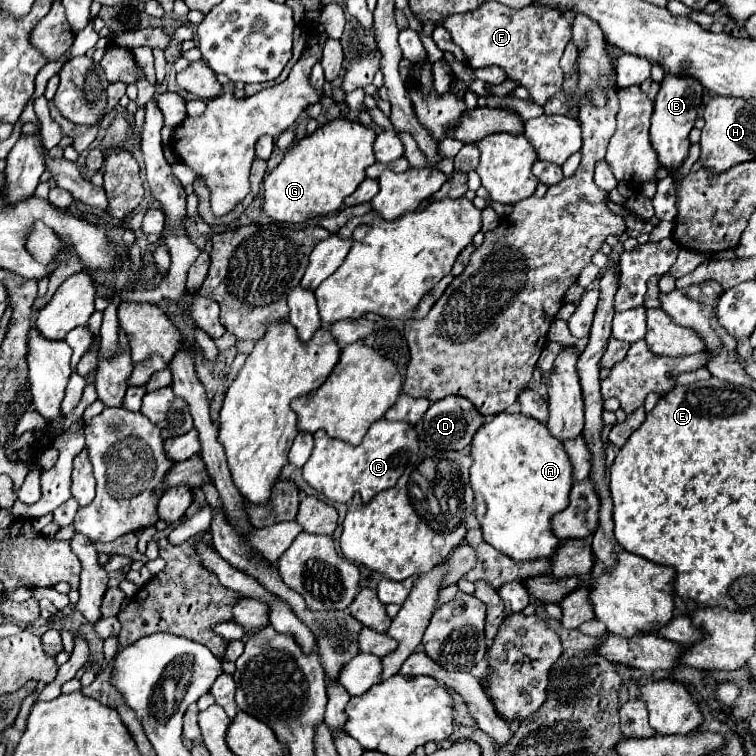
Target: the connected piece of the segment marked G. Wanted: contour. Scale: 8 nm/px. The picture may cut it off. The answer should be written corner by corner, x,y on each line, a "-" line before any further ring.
337,118
323,124
293,146
283,162
265,178
263,212
273,220
295,224
337,212
343,206
343,200
365,180
365,168
375,162
373,142
375,132
359,120
351,122
347,118

